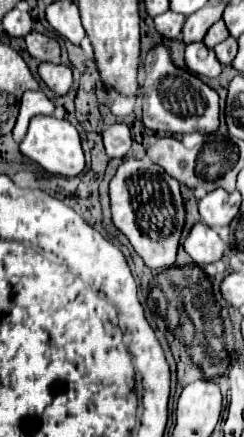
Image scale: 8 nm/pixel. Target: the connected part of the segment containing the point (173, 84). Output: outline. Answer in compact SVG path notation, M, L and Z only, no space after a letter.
M162 45L154 47L146 61L146 81L142 85L142 123L158 133L216 133L220 127L218 93L186 69L178 69L170 61L170 51Z

